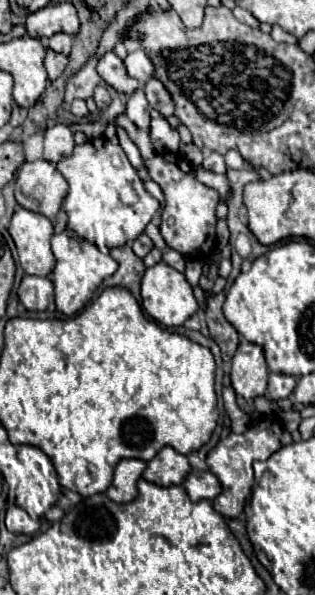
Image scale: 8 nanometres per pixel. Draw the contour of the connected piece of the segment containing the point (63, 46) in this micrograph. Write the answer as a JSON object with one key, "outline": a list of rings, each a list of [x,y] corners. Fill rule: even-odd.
{"outline":[[[60,32],[60,34],[54,34],[52,38],[50,38],[50,48],[54,50],[54,52],[60,52],[60,54],[70,54],[70,46],[72,46],[72,36],[70,34],[64,34],[64,32]]]}

